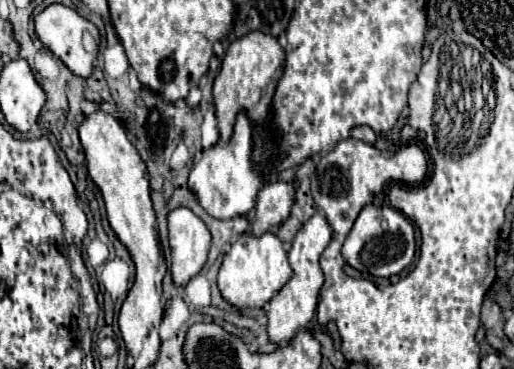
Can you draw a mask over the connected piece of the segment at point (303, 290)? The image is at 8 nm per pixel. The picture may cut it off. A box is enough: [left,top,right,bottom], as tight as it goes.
[267,213,331,343]

